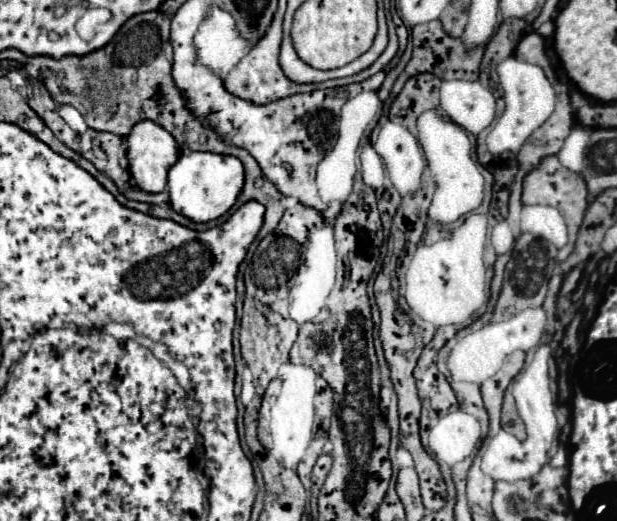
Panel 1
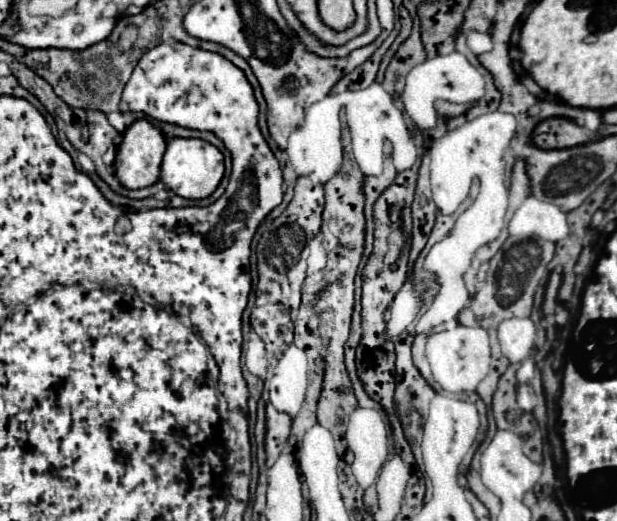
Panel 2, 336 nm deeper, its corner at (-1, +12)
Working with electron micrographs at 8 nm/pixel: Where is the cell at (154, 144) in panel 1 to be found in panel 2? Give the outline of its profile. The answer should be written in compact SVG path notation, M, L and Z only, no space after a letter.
M136 120L122 136L122 142L118 146L116 152L116 160L114 160L114 170L116 170L116 178L120 180L120 184L128 190L138 190L138 188L146 188L152 186L154 182L158 182L160 176L160 162L162 156L166 152L166 142L164 136L158 128L154 128L148 120Z

